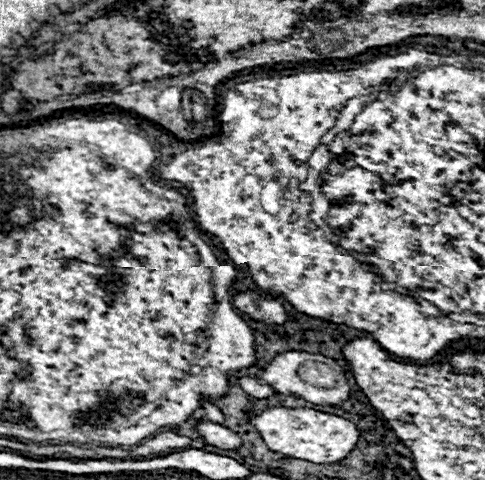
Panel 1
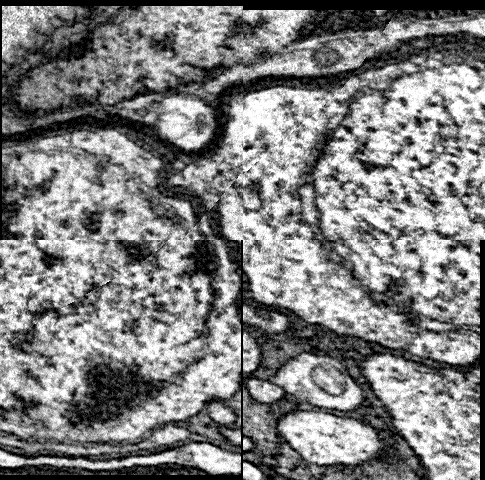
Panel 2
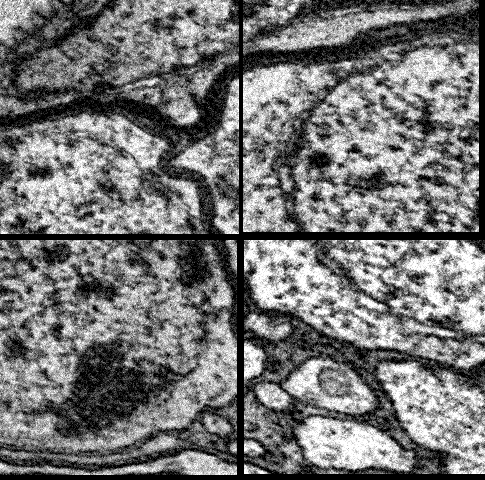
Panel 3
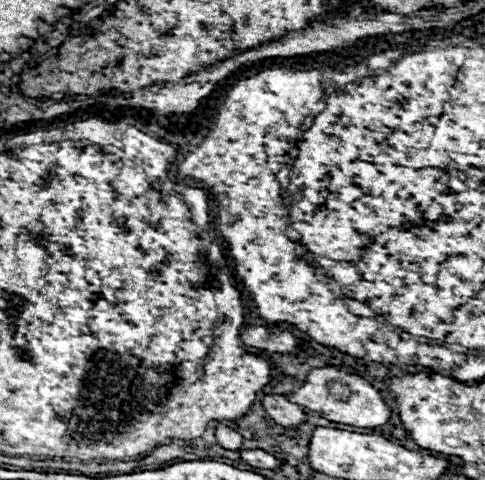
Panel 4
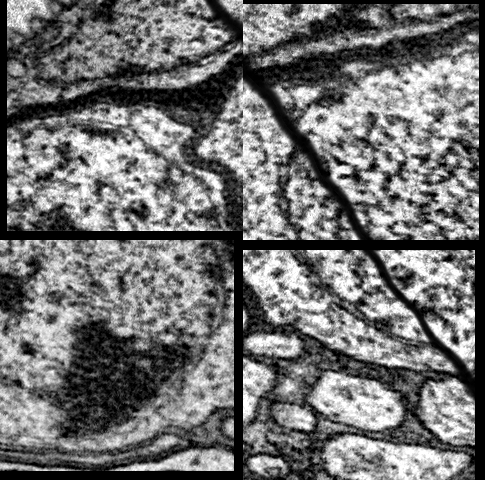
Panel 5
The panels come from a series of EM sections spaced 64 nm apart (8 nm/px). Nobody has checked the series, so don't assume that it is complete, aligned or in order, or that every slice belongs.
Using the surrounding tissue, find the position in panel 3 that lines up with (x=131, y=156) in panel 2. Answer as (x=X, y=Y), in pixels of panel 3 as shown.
(x=132, y=138)

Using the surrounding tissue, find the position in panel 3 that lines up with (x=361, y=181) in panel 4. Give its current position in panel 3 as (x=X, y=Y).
(x=355, y=172)

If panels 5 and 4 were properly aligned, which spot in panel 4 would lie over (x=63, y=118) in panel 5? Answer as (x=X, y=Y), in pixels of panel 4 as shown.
(x=49, y=135)

